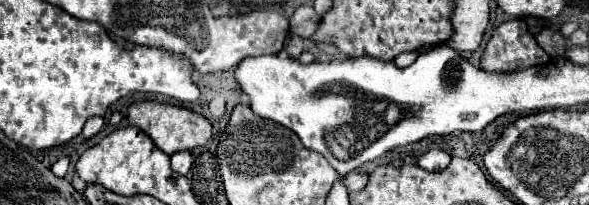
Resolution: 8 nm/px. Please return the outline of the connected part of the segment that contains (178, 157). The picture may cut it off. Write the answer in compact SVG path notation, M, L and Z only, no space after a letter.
M183 150L183 152L175 152L171 156L171 166L175 172L179 174L187 174L189 168L191 168L191 152L189 150Z

